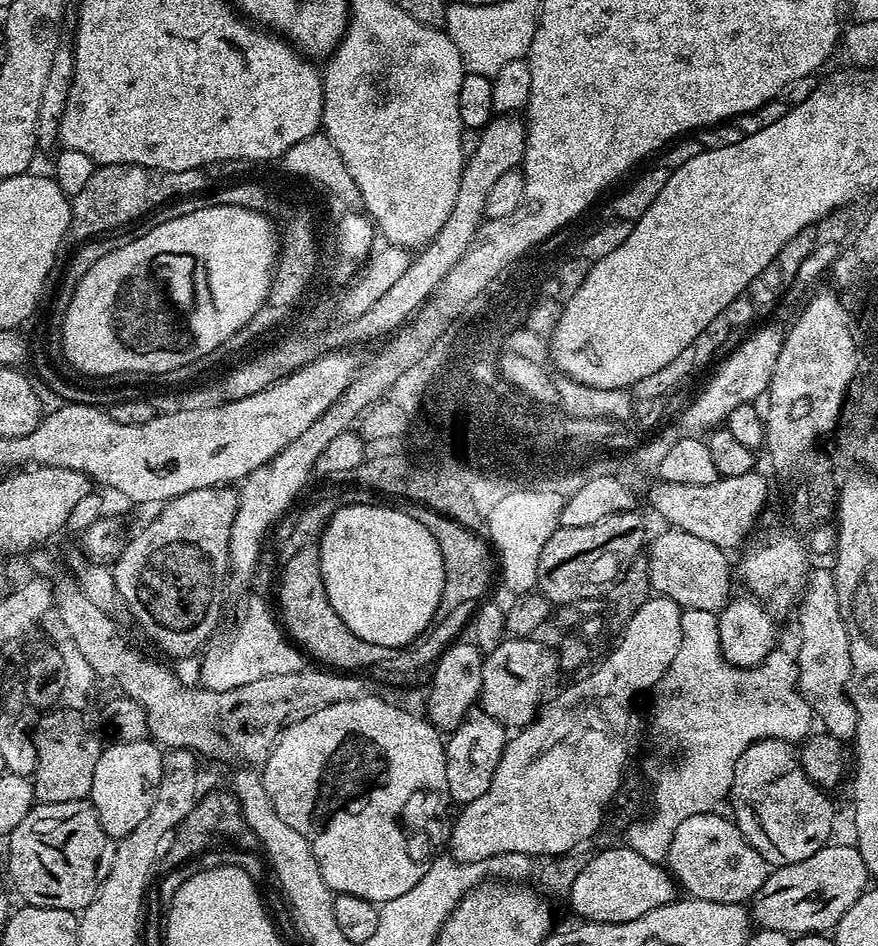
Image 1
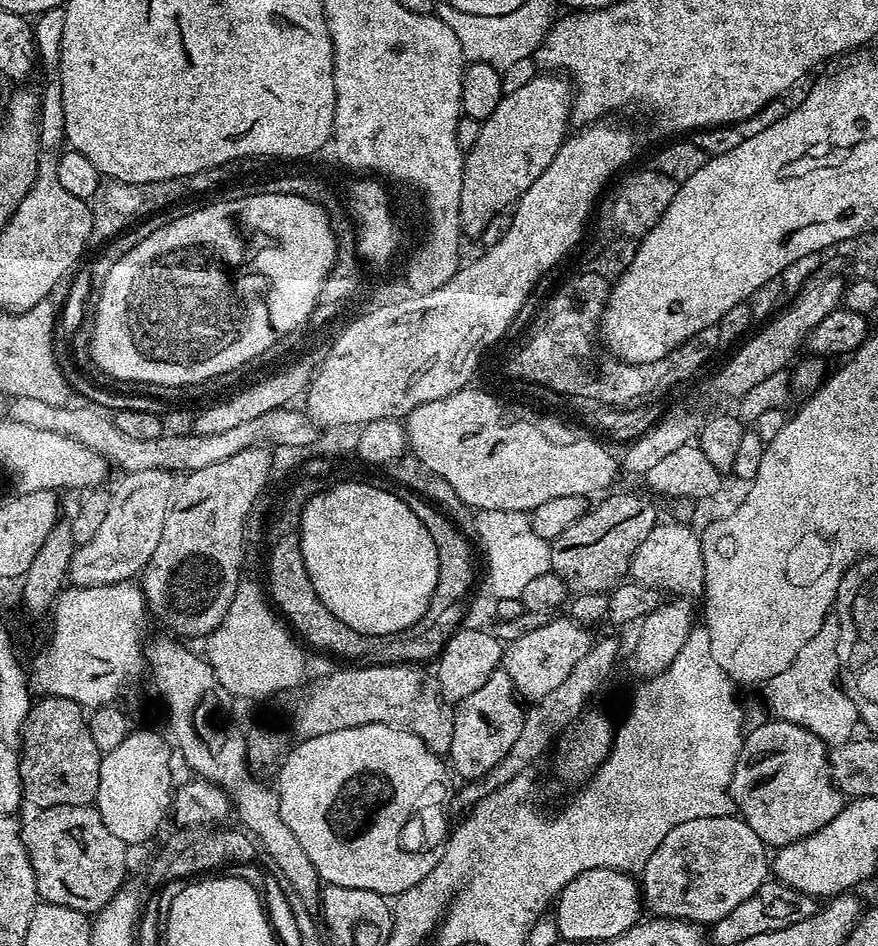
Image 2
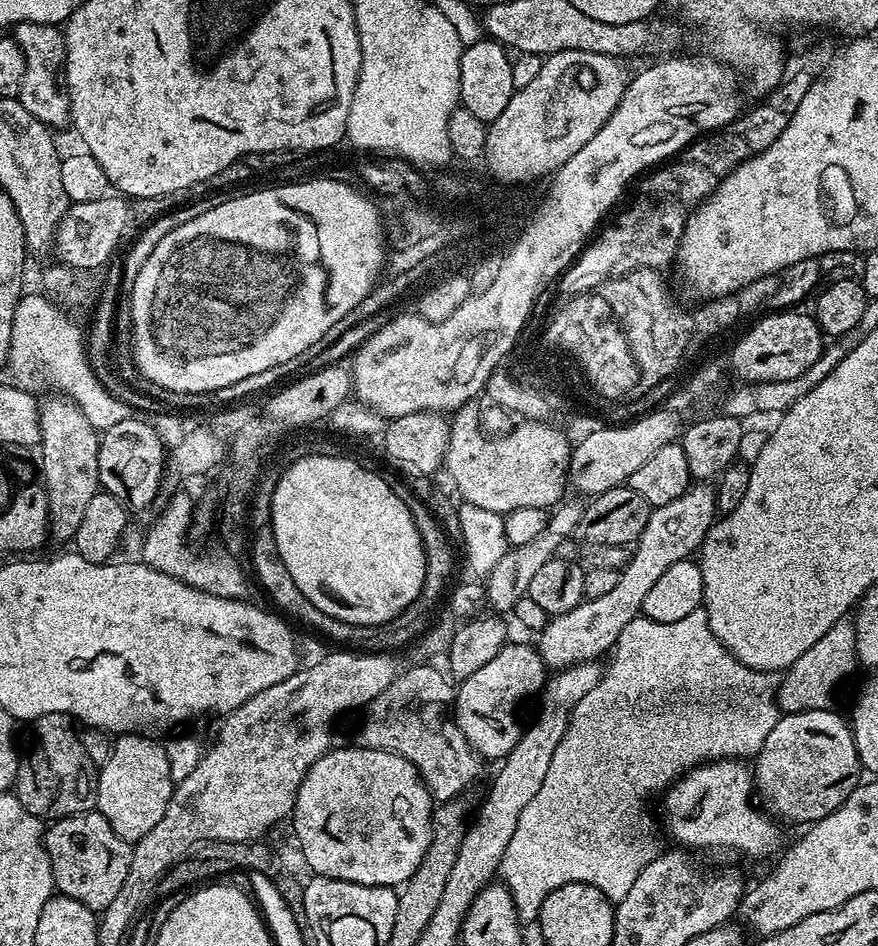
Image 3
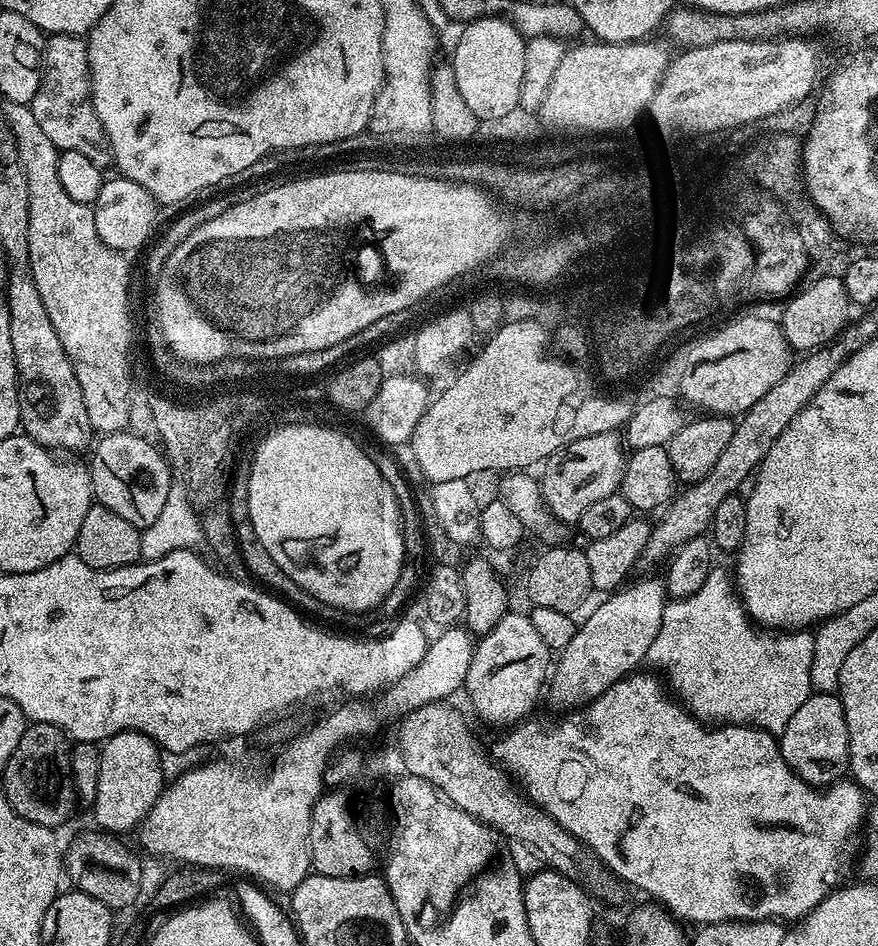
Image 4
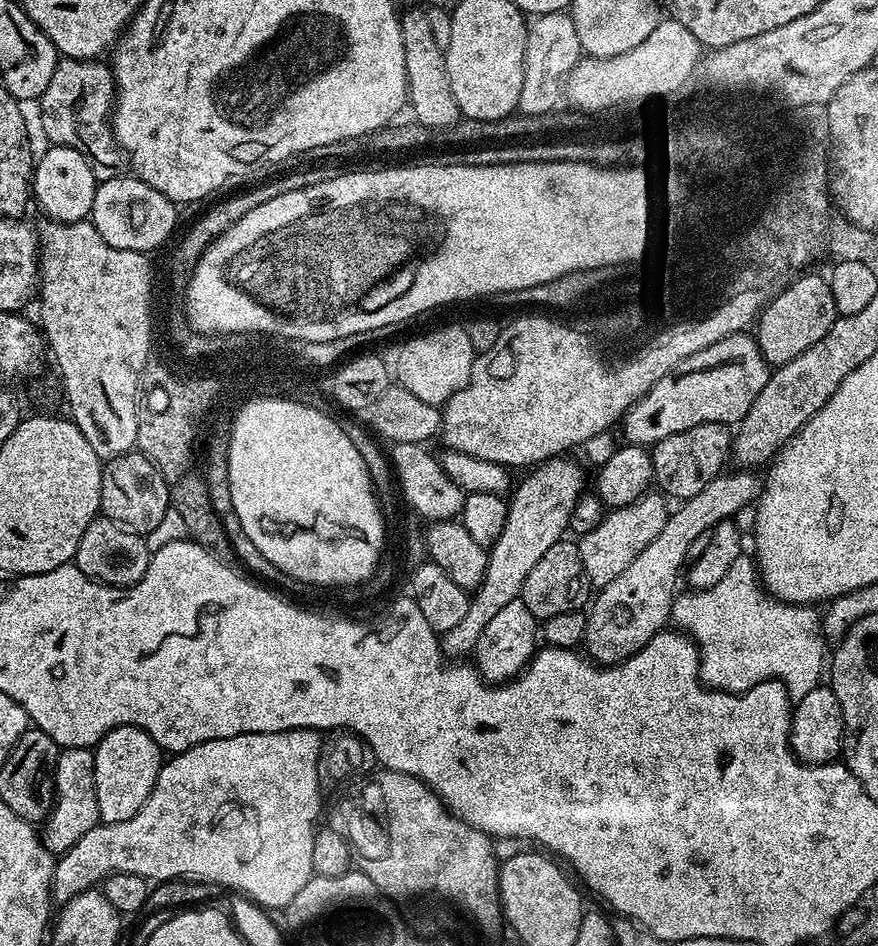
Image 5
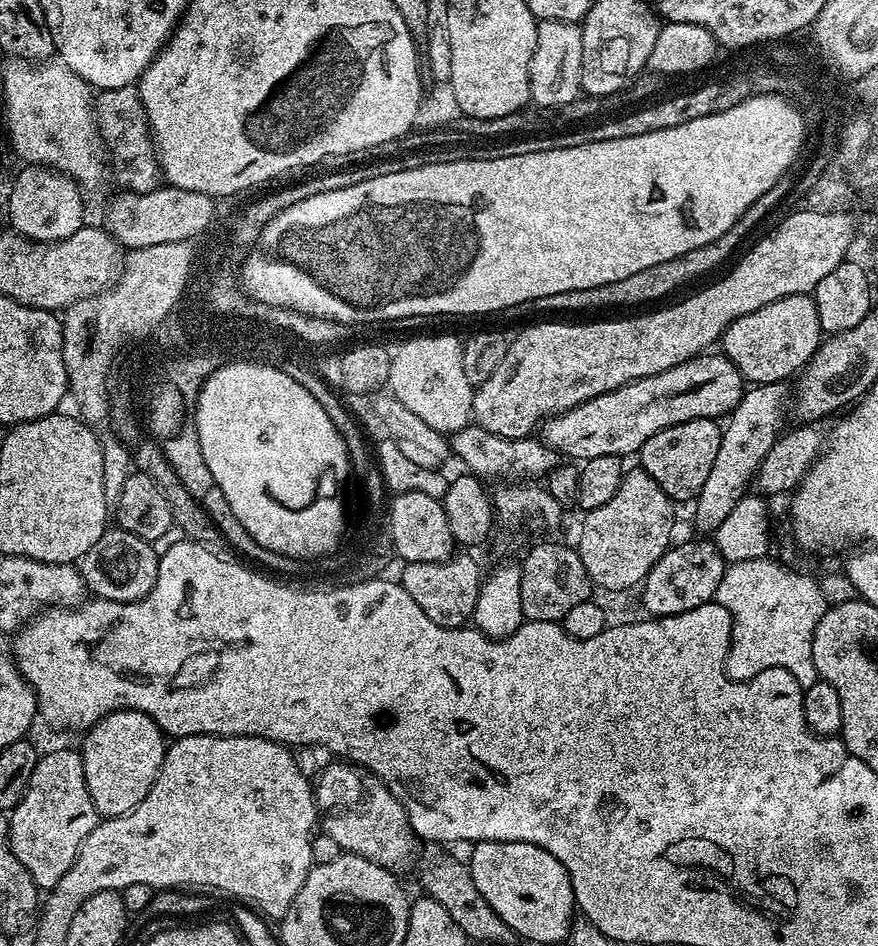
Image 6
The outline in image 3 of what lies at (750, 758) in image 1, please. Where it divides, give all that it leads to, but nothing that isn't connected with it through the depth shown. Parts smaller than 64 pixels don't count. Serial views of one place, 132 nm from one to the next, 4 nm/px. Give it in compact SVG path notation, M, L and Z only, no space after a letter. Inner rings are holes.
M829 707L784 712L756 753L754 784L759 799L764 799L763 807L773 817L811 825L838 810L861 783L862 765L852 729L849 721L834 711Z

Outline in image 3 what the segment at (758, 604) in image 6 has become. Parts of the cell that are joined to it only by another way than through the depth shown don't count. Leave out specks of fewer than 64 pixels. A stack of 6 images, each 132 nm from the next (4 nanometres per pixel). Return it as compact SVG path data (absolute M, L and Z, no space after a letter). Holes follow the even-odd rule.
M704 610L691 613L678 622L656 622L643 614L634 617L624 627L622 634L618 634L611 660L612 665L603 669L598 686L594 686L594 690L590 690L590 694L586 694L586 698L582 698L582 702L578 702L573 708L568 718L566 734L562 734L562 740L554 749L554 758L550 758L550 770L546 770L542 787L539 788L538 794L534 794L534 798L530 798L530 802L526 802L518 818L514 838L510 838L510 846L506 846L504 860L500 863L499 875L504 887L512 896L512 902L521 921L535 921L548 895L567 884L593 884L598 890L602 890L607 900L624 900L626 894L630 894L630 886L634 886L638 874L642 874L644 867L658 854L656 836L652 833L652 816L648 813L648 799L658 795L660 791L661 795L684 773L691 772L693 768L698 768L705 762L755 757L782 715L782 709L777 703L777 681L769 673L746 666L727 652L719 638L712 633L712 627L708 625L708 613Z

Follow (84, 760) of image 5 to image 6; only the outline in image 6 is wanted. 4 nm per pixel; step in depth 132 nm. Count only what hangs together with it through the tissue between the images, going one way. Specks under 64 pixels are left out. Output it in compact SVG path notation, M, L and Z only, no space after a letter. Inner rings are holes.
M58 746L37 759L24 796L11 809L8 820L8 845L40 890L51 890L62 874L74 866L82 842L98 823L98 813L86 786L84 757L66 747Z

